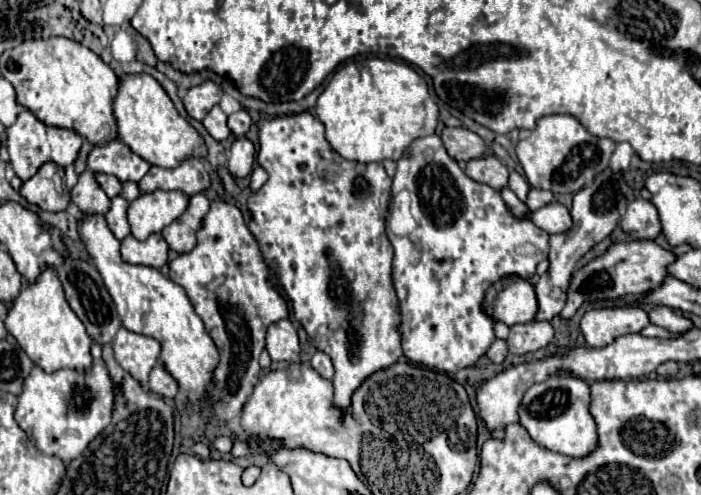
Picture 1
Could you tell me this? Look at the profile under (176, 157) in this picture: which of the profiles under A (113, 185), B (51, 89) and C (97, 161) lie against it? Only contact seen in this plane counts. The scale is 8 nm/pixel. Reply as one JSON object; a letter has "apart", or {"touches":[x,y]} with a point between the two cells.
{"A":"apart","B":{"touches":[112,109]},"C":{"touches":[133,151]}}

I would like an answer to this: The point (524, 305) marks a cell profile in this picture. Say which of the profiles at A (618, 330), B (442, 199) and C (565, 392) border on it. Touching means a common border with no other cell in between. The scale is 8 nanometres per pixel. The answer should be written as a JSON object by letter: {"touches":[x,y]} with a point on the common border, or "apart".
{"A":"apart","B":{"touches":[518,276]},"C":"apart"}

